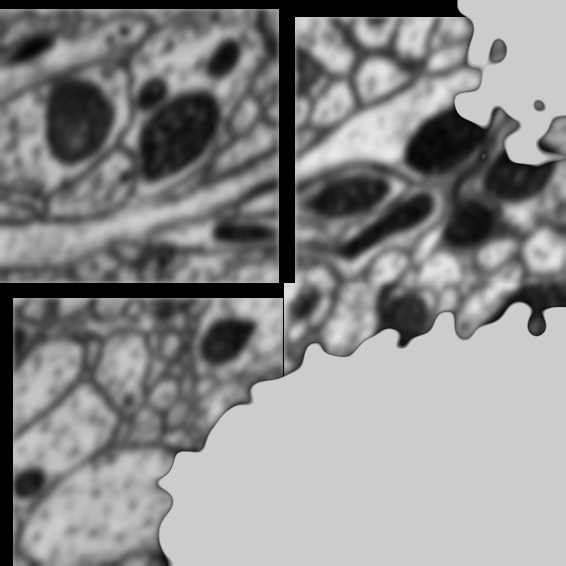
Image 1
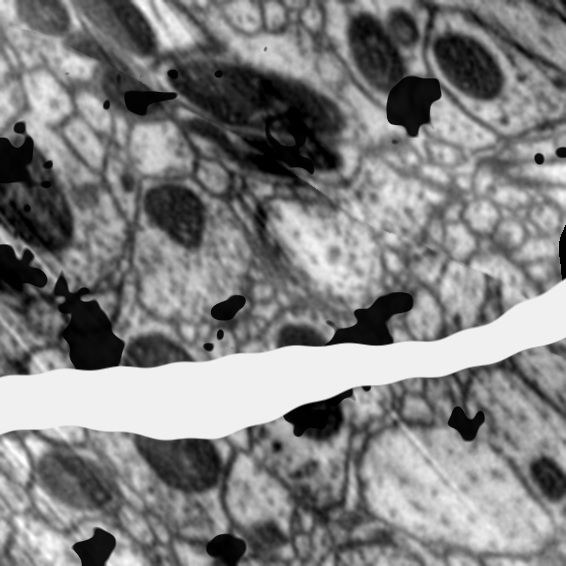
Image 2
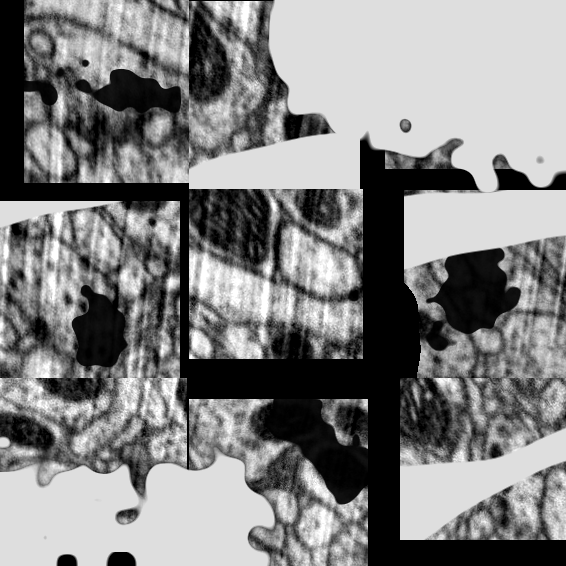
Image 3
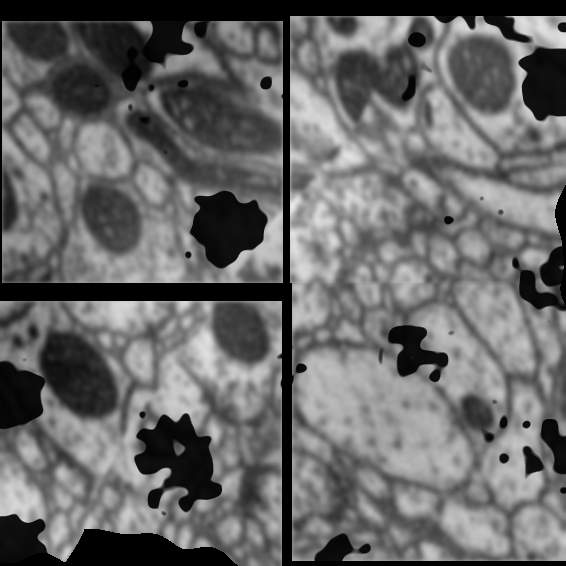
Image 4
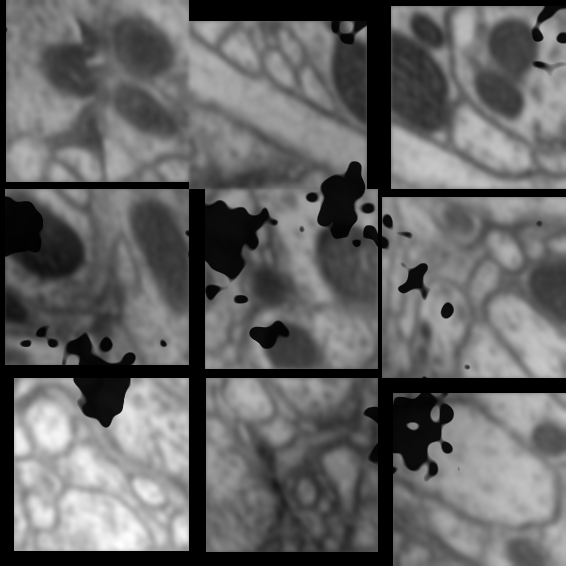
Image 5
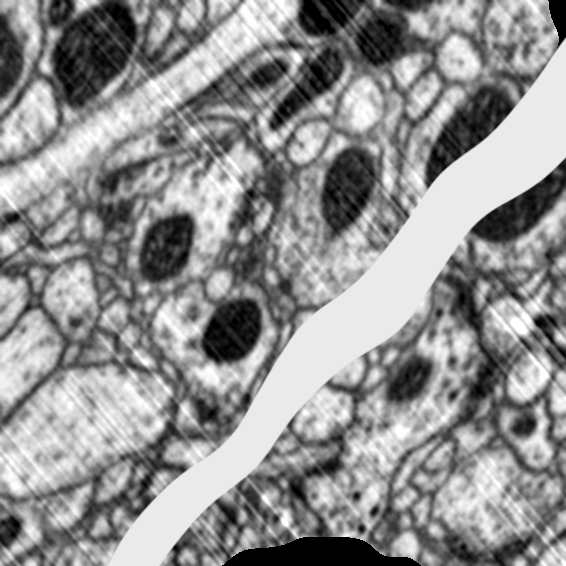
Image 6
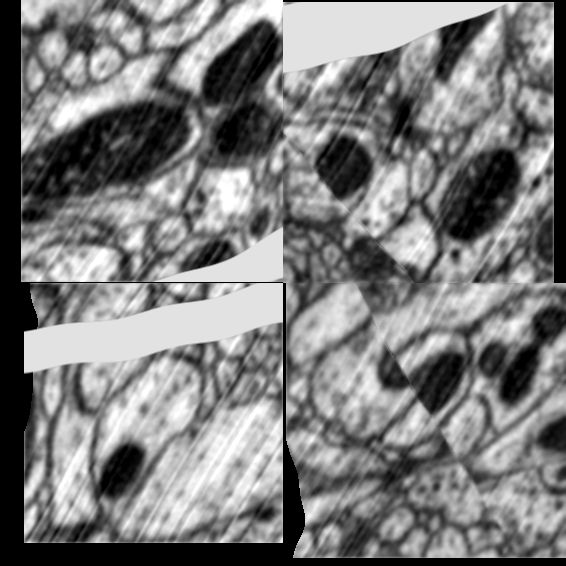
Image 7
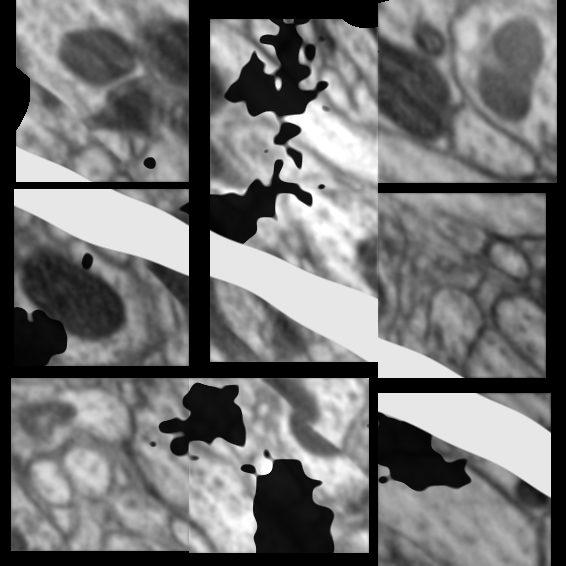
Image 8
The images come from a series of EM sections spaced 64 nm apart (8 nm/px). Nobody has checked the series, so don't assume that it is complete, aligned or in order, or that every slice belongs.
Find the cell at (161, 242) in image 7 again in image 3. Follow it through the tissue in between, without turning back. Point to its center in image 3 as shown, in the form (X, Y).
(53, 151)

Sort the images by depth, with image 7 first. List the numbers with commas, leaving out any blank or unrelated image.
7, 2, 4, 1, 6, 8, 5, 3

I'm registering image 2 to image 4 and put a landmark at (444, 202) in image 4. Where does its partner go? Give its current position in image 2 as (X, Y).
(448, 183)

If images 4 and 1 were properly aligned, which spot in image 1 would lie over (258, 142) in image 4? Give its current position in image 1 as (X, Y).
(270, 197)

